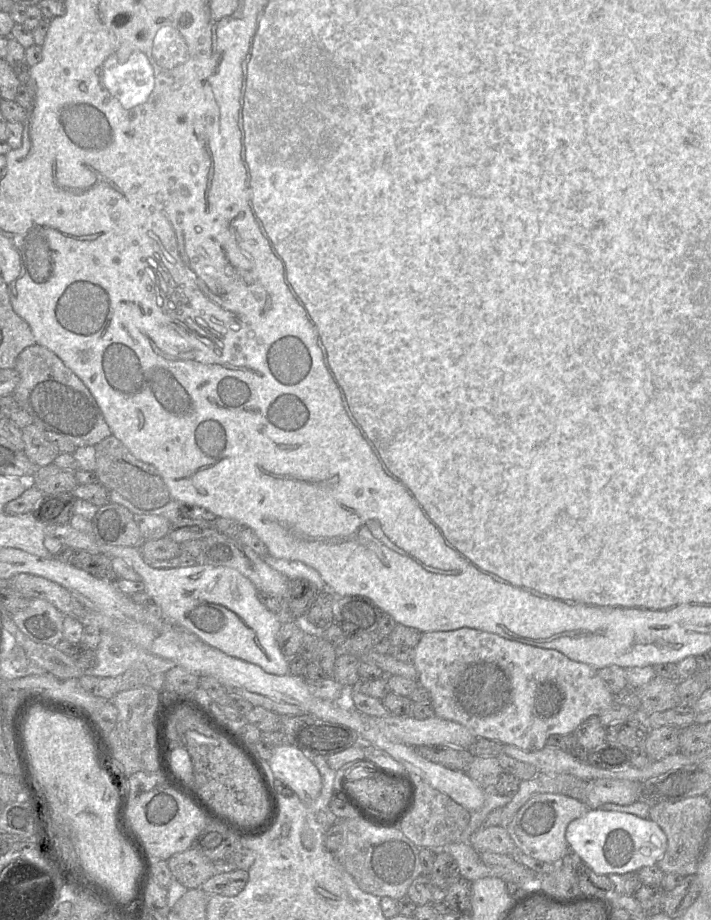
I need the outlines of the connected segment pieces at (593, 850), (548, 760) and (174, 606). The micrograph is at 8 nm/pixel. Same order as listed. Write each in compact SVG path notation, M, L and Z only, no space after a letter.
M600 808L589 809L583 816L569 823L565 837L568 845L580 856L596 874L623 874L637 872L643 867L656 865L667 848L667 837L663 830L649 818L618 811L606 811Z
M504 745L503 753L535 766L539 773L571 774L582 780L626 779L642 782L650 778L650 773L643 768L629 767L620 770L598 769L586 763L576 761L569 754L569 751L548 746L539 751L525 751L516 746Z
M99 541L98 553L126 560L141 577L144 592L153 600L156 611L175 627L191 632L205 644L228 656L257 665L269 674L289 674L289 659L282 653L277 642L278 631L286 616L268 610L258 599L258 590L254 584L236 569L201 564L190 567L155 569L144 560L138 547L112 546Z

